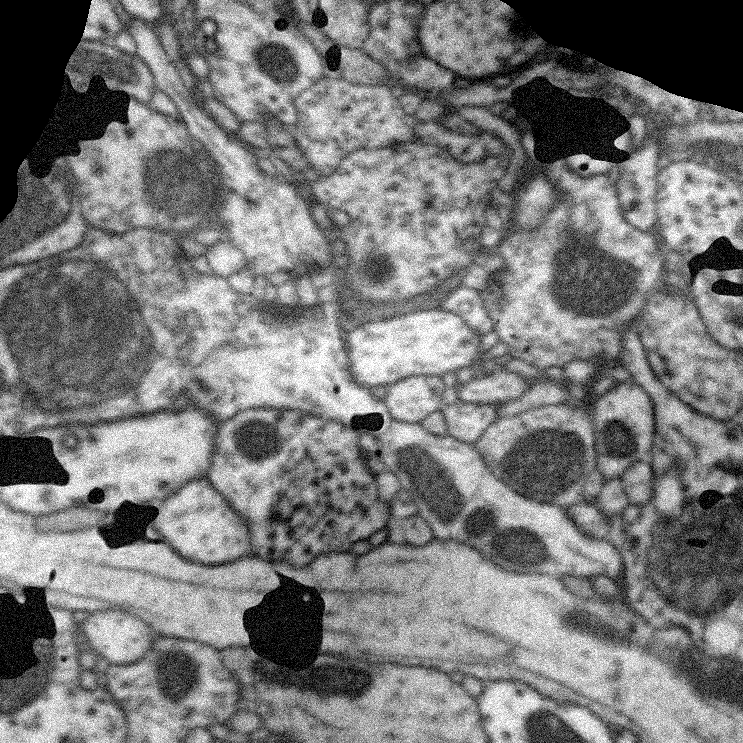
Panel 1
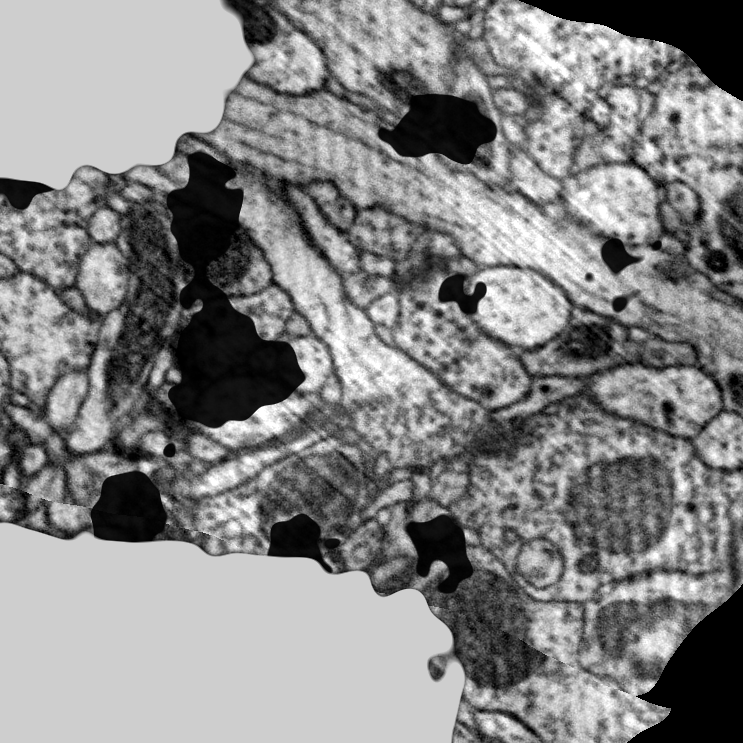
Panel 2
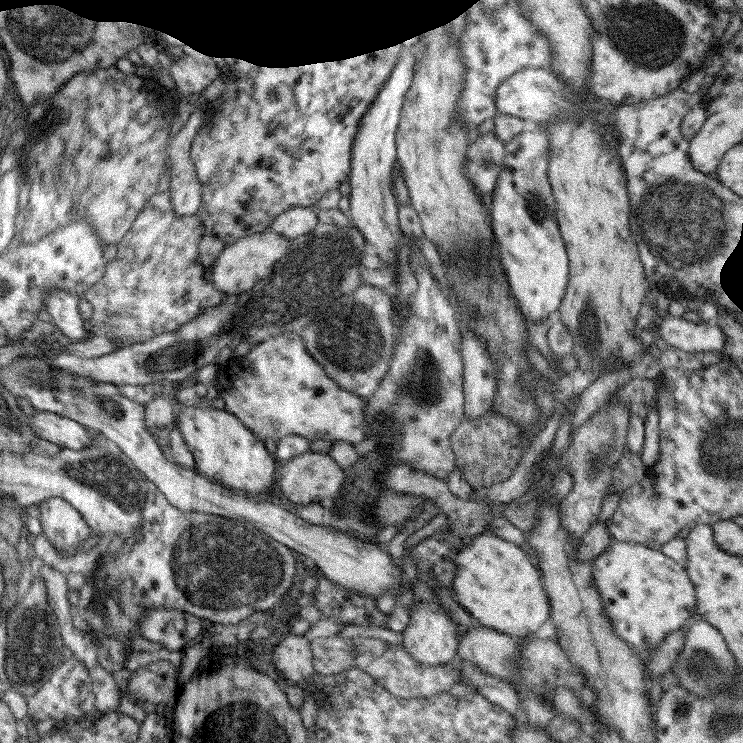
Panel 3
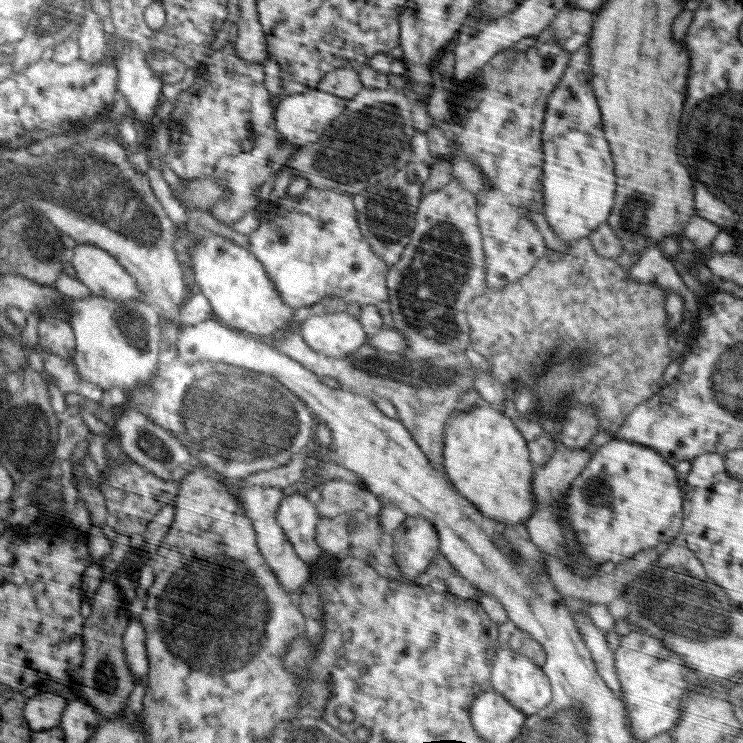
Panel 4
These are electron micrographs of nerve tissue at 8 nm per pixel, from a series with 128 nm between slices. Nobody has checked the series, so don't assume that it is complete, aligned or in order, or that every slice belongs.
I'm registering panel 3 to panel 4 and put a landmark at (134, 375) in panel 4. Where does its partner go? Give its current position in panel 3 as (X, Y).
(130, 540)

